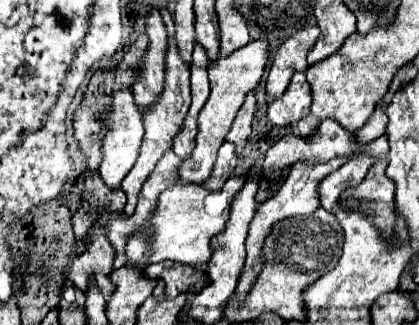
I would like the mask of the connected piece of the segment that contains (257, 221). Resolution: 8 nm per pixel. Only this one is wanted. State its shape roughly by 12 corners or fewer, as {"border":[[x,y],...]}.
{"border":[[348,158],[296,162],[276,196],[258,206],[246,238],[238,290],[262,262],[262,242],[282,218],[318,208],[314,186]]}

